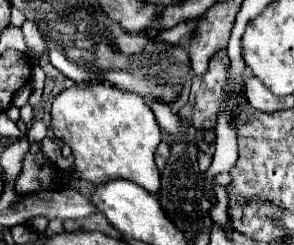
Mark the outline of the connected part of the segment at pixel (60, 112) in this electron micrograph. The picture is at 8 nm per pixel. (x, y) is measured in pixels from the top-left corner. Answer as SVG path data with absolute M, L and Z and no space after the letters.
M103 83L69 87L55 97L49 127L57 139L71 147L79 177L95 185L109 179L129 179L151 193L159 191L159 169L153 153L161 141L161 129L139 95Z

